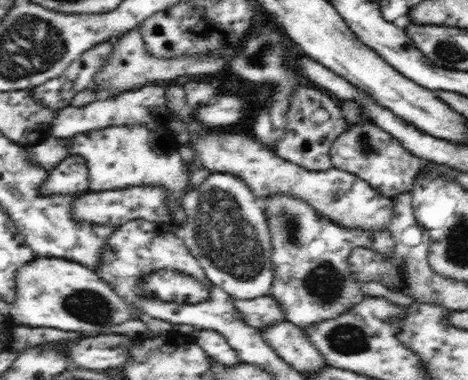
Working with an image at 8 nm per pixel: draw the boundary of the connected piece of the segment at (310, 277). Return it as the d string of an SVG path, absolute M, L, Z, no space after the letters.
M272 194L264 206L271 234L273 279L270 295L284 311L284 318L304 330L307 326L338 318L365 296L349 269L350 253L358 247L389 255L395 247L393 228L362 230L340 225L316 212L312 206L292 195Z

